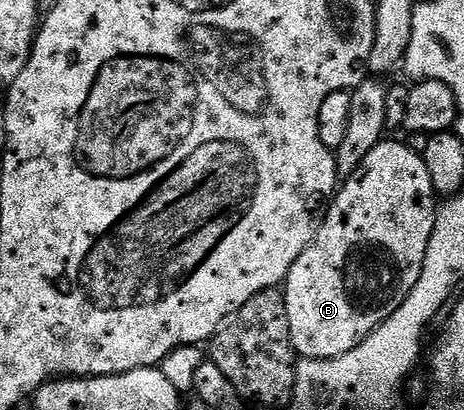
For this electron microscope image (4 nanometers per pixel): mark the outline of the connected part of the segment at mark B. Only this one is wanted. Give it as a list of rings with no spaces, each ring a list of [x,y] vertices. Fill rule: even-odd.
[[[382,139],[375,151],[363,159],[359,171],[344,178],[315,239],[295,259],[284,279],[291,343],[298,358],[326,361],[359,347],[405,302],[415,283],[419,283],[427,243],[431,243],[431,231],[437,222],[439,197],[433,191],[424,156],[404,140],[393,140],[397,139]]]

